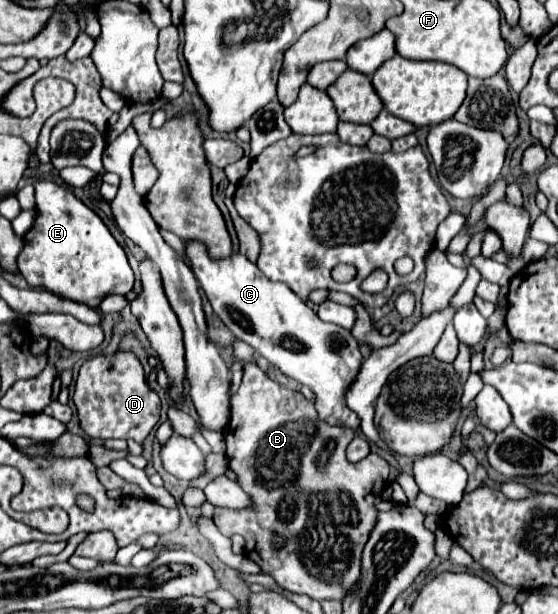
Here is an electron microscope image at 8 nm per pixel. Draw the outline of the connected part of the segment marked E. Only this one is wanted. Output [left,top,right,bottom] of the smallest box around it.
[18,180,134,306]

